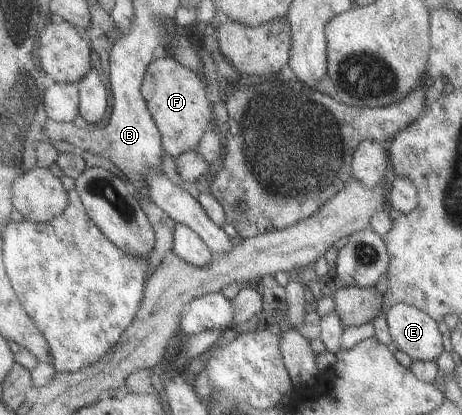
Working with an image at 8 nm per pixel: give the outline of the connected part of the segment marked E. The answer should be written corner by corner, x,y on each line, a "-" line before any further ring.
395,303
385,309
390,339
412,361
436,361
443,353
443,335
437,321
414,306

